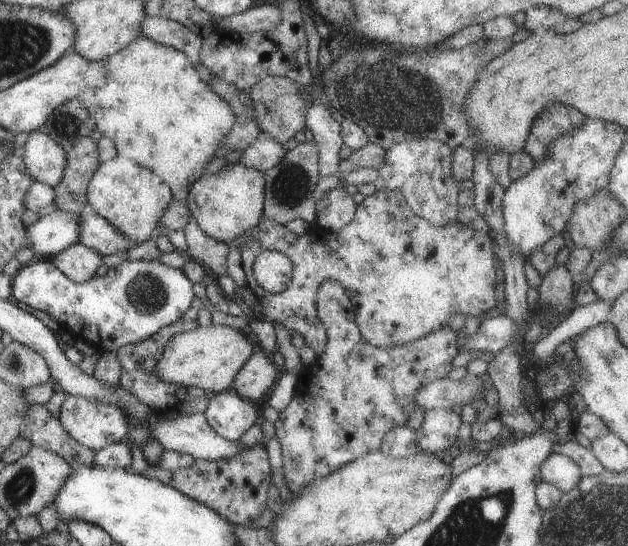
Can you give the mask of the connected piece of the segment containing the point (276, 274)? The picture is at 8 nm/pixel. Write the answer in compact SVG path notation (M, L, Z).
M265 250L254 263L254 276L257 283L267 293L281 293L289 287L293 263L287 254L277 250Z

